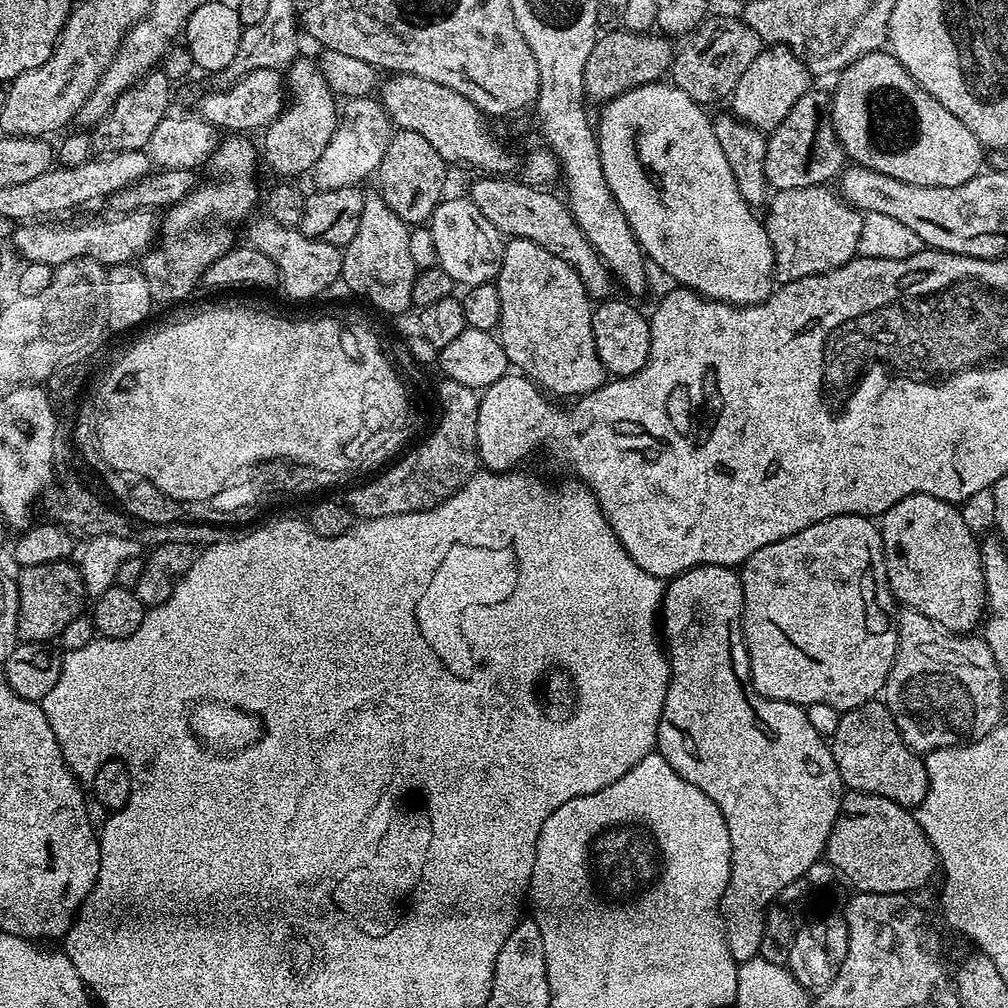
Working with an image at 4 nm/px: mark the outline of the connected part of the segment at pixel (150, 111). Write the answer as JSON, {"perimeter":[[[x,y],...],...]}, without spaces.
{"perimeter":[[[153,70],[140,83],[121,94],[118,102],[91,129],[92,151],[96,154],[114,152],[138,152],[147,149],[150,134],[162,118],[169,115],[168,103],[172,100],[173,85],[165,78],[163,71]]]}

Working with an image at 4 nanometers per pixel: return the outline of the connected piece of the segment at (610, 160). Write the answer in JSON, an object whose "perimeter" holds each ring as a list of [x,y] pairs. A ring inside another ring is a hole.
{"perimeter":[[[653,82],[642,84],[638,88],[631,88],[623,92],[615,100],[607,101],[603,105],[604,113],[598,120],[598,139],[600,141],[600,161],[602,170],[606,174],[606,182],[618,202],[618,206],[626,214],[630,222],[636,241],[644,250],[645,257],[651,263],[661,267],[663,271],[676,279],[681,288],[688,288],[697,292],[706,300],[721,300],[724,304],[743,306],[745,304],[761,304],[774,288],[772,274],[772,247],[764,229],[761,217],[742,198],[738,190],[738,182],[734,182],[734,170],[730,170],[730,162],[726,162],[726,154],[722,154],[722,146],[718,146],[718,138],[714,138],[712,120],[707,116],[701,105],[695,104],[682,90],[678,90],[668,82]]]}

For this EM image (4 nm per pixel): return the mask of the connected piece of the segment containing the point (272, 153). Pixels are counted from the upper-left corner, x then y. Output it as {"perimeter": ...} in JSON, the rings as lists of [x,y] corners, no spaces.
{"perimeter":[[[297,58],[292,61],[286,72],[286,84],[289,89],[292,88],[300,97],[296,101],[289,103],[281,112],[280,117],[263,129],[264,148],[262,144],[262,160],[269,164],[274,171],[277,172],[277,177],[280,178],[300,178],[303,174],[311,173],[315,168],[318,158],[322,158],[326,146],[330,142],[330,138],[338,131],[338,103],[337,97],[334,95],[332,87],[328,85],[328,80],[317,61],[304,60],[305,58]]]}

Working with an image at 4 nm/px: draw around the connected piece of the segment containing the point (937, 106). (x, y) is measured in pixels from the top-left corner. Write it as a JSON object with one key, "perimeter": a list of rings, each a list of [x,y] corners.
{"perimeter":[[[891,51],[865,52],[853,64],[847,64],[838,79],[836,93],[833,91],[830,96],[830,119],[836,137],[844,147],[845,157],[851,163],[878,170],[902,182],[935,188],[962,186],[962,182],[970,182],[970,178],[985,167],[986,152],[978,138],[974,138],[974,134],[970,134],[970,130],[966,130],[966,126],[962,126],[962,122],[958,122],[958,118],[938,102],[938,98],[922,90]]]}

